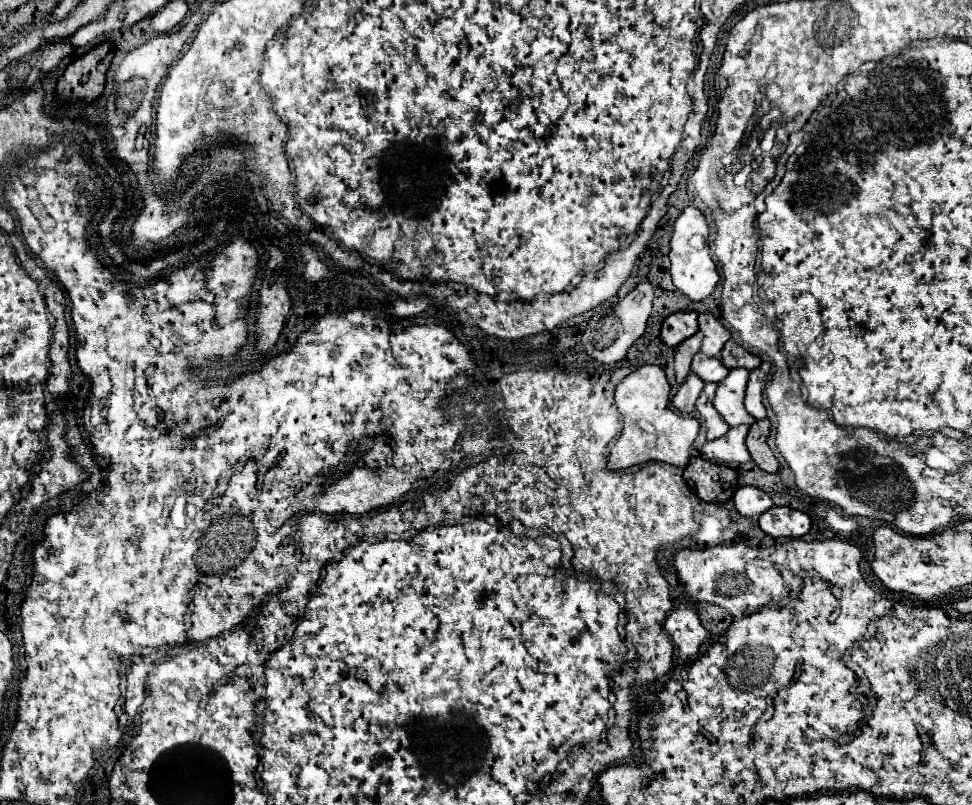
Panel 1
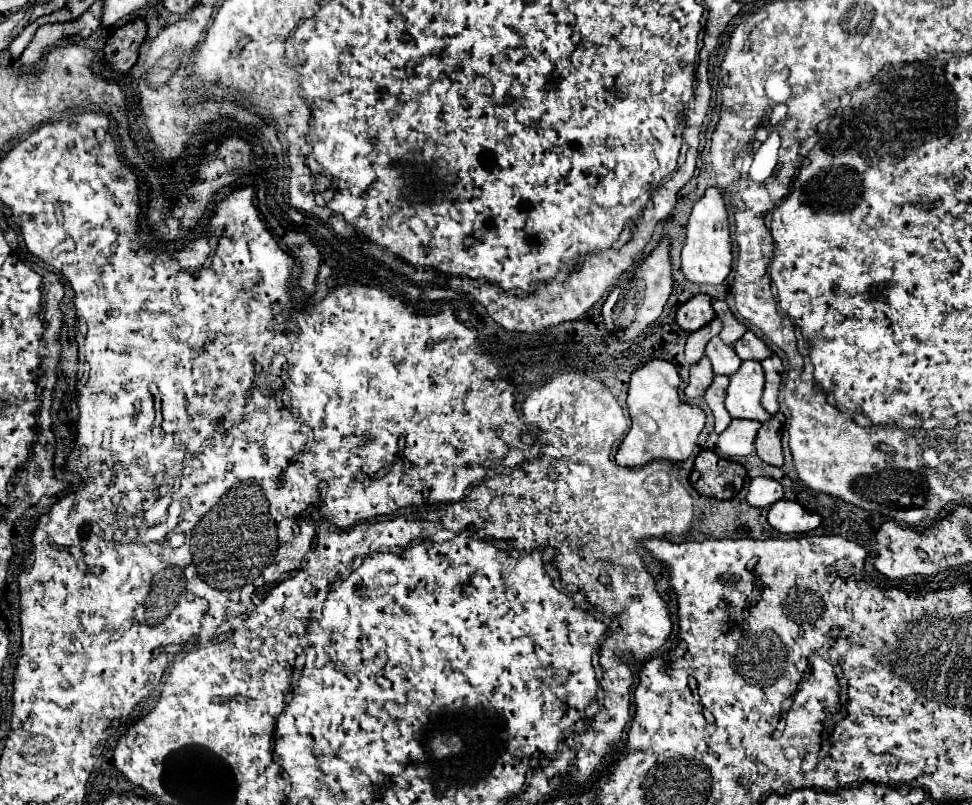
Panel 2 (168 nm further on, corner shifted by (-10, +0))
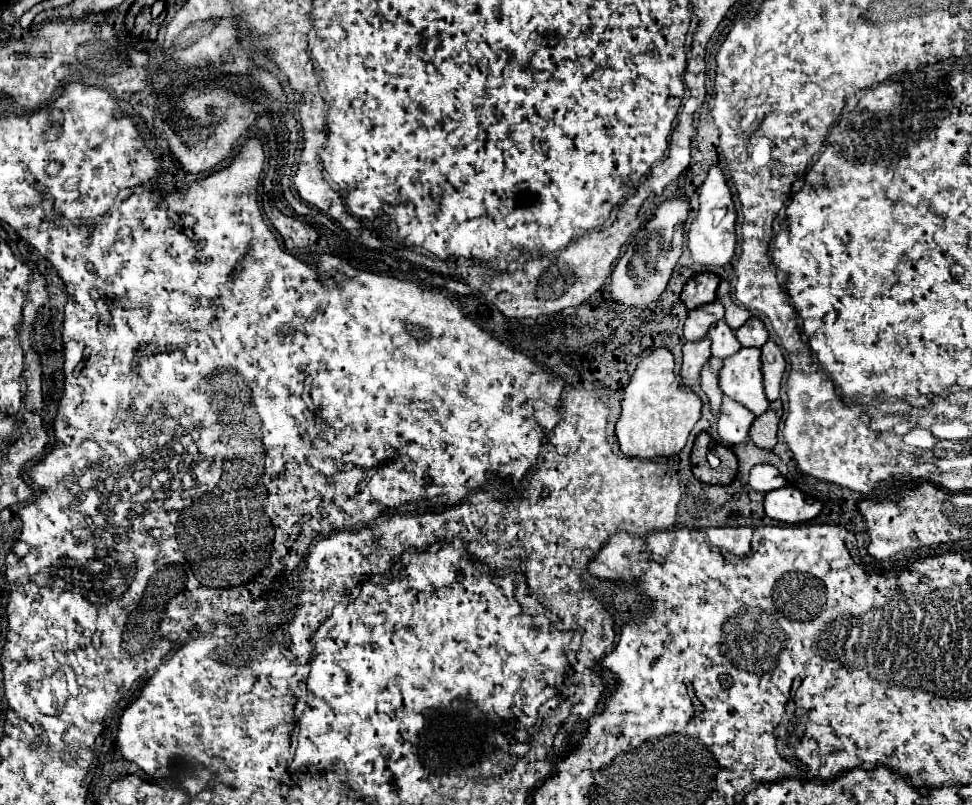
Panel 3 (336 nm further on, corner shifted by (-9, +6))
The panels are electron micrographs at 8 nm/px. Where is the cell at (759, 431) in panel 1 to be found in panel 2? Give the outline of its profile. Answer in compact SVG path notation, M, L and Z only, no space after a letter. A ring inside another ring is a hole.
M777 412L767 422L763 422L763 426L755 438L757 456L763 462L777 466L777 468L783 466L783 450L781 450L781 426L783 426L783 422L785 422L785 416L781 412Z

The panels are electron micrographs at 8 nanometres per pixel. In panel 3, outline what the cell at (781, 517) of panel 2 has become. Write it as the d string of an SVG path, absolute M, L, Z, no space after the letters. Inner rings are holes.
M778 488L766 494L764 510L770 518L786 522L786 524L800 524L816 518L822 510L818 500L806 500L806 496L798 488Z

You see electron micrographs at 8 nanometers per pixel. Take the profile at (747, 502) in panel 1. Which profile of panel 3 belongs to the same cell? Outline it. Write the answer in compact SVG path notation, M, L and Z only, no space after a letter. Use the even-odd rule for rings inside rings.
M756 464L750 470L750 486L758 492L770 492L784 486L784 478L772 464Z

